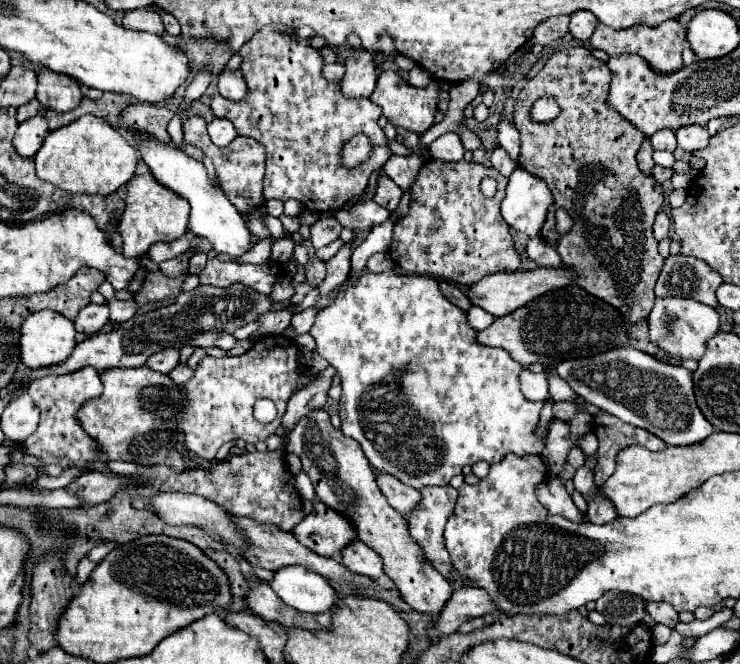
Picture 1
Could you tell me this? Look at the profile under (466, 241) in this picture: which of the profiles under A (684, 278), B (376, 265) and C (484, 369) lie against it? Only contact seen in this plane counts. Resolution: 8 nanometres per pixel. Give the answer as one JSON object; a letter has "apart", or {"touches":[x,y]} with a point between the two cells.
{"A":"apart","B":{"touches":[391,258]},"C":{"touches":[425,275]}}

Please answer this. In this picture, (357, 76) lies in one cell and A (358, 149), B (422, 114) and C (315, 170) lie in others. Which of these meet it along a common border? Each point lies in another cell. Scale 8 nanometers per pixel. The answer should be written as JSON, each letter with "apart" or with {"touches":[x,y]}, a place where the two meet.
{"A":"apart","B":{"touches":[375,86]},"C":{"touches":[347,96]}}

